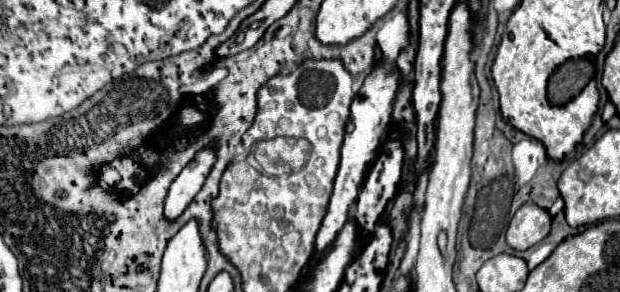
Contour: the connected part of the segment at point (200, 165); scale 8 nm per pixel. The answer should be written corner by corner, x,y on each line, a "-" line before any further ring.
212,148
198,152
196,158
172,182
170,192
166,196
166,204
164,204
164,214
166,214
166,218
170,218
170,222
174,222
174,218
180,218
182,212
186,210
186,206
198,194
214,160
216,160
216,156
214,156

